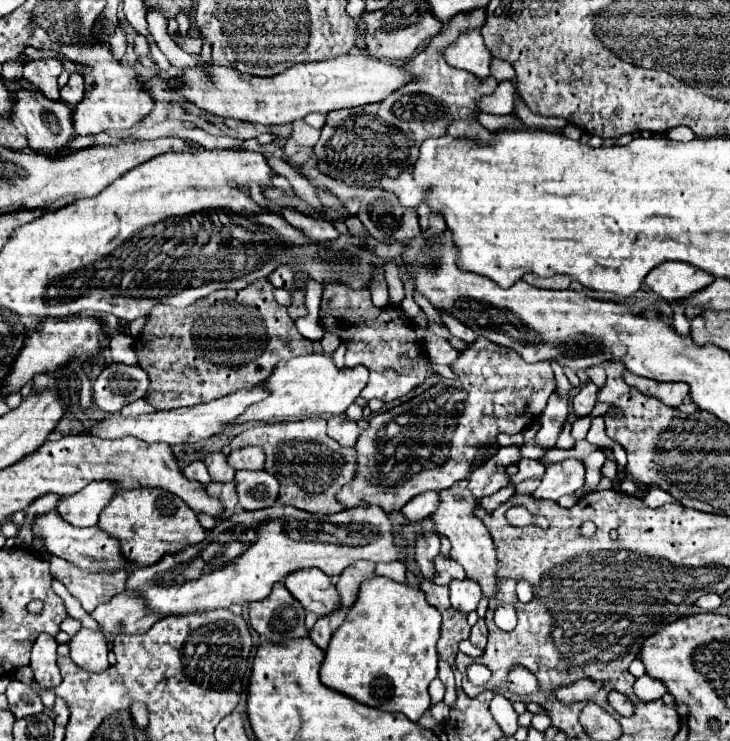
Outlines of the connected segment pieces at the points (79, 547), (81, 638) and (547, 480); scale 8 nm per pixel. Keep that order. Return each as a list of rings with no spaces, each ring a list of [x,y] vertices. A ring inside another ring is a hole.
[[[51,510],[49,514],[37,516],[35,524],[33,524],[33,534],[35,538],[41,538],[47,546],[47,550],[53,556],[59,556],[71,564],[75,564],[81,570],[89,570],[89,572],[115,572],[125,568],[127,572],[131,572],[131,562],[121,554],[121,546],[117,544],[117,538],[105,534],[103,530],[99,530],[97,526],[91,528],[75,528],[69,522],[65,522],[55,510]]]
[[[81,628],[79,634],[73,636],[73,640],[69,642],[69,648],[71,648],[71,660],[85,670],[101,672],[109,666],[107,662],[109,642],[103,632]]]
[[[571,458],[549,464],[539,488],[533,492],[537,500],[557,500],[563,494],[575,494],[585,484],[585,466]]]

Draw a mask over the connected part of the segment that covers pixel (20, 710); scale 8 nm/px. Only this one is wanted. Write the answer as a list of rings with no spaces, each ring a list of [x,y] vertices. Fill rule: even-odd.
[[[19,680],[9,682],[5,696],[9,700],[9,710],[15,714],[15,718],[25,718],[29,714],[39,714],[45,710],[37,692]]]

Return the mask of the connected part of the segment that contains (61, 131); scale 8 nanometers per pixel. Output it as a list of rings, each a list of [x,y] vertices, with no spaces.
[[[17,90],[15,92],[15,106],[13,106],[13,118],[25,128],[29,146],[35,154],[69,154],[67,142],[77,138],[73,134],[73,122],[71,122],[71,108],[65,102],[53,102],[39,94],[37,90]]]

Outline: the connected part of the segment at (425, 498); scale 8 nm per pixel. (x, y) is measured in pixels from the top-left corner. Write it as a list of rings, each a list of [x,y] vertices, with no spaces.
[[[423,492],[417,498],[413,498],[411,502],[407,502],[407,506],[401,510],[401,514],[405,516],[407,522],[421,522],[423,518],[431,516],[439,506],[439,494],[437,492]]]

